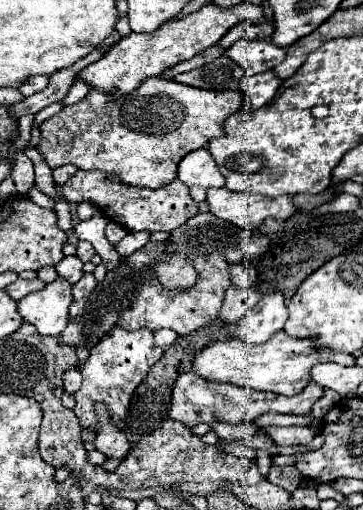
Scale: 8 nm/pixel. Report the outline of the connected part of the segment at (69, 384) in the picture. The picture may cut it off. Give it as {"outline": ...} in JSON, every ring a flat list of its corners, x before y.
{"outline":[[74,367,74,369,68,369,68,371,64,371,64,389,68,391,68,393,76,393,76,381,82,381,82,375,80,375,80,371]]}

